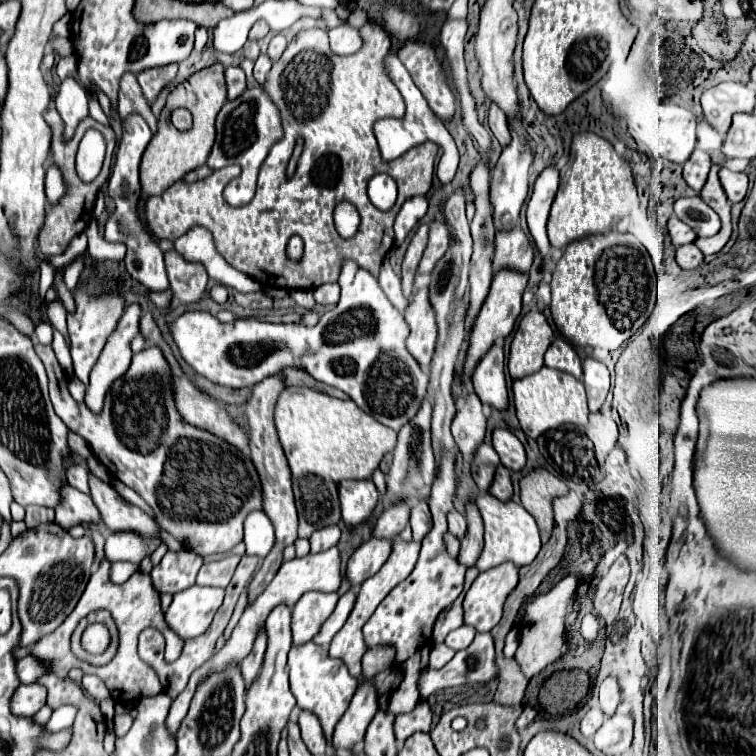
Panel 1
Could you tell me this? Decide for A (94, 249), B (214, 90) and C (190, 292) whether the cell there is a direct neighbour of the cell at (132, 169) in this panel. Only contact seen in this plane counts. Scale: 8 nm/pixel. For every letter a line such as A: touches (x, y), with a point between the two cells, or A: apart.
A: touches (125, 248)
B: touches (140, 163)
C: touches (164, 263)

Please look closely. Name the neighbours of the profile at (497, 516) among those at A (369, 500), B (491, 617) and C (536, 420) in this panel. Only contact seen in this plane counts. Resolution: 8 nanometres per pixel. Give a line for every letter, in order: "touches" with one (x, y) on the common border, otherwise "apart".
A: apart
B: touches (500, 564)
C: apart

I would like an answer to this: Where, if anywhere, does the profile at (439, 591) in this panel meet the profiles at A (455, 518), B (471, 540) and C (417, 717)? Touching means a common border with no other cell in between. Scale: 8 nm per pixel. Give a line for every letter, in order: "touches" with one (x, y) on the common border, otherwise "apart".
A: touches (447, 519)
B: touches (461, 565)
C: touches (409, 710)

